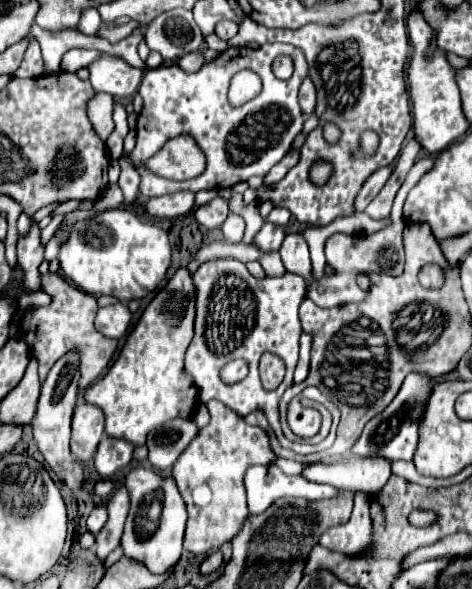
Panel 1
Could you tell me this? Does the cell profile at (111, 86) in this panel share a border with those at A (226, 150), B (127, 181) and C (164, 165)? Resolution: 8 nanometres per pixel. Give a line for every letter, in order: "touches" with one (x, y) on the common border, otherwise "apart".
A: touches (140, 82)
B: apart
C: apart

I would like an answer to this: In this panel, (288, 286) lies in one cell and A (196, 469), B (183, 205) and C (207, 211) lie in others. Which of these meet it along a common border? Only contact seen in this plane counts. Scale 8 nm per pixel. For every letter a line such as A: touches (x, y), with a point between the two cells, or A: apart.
A: touches (226, 405)
B: apart
C: apart

